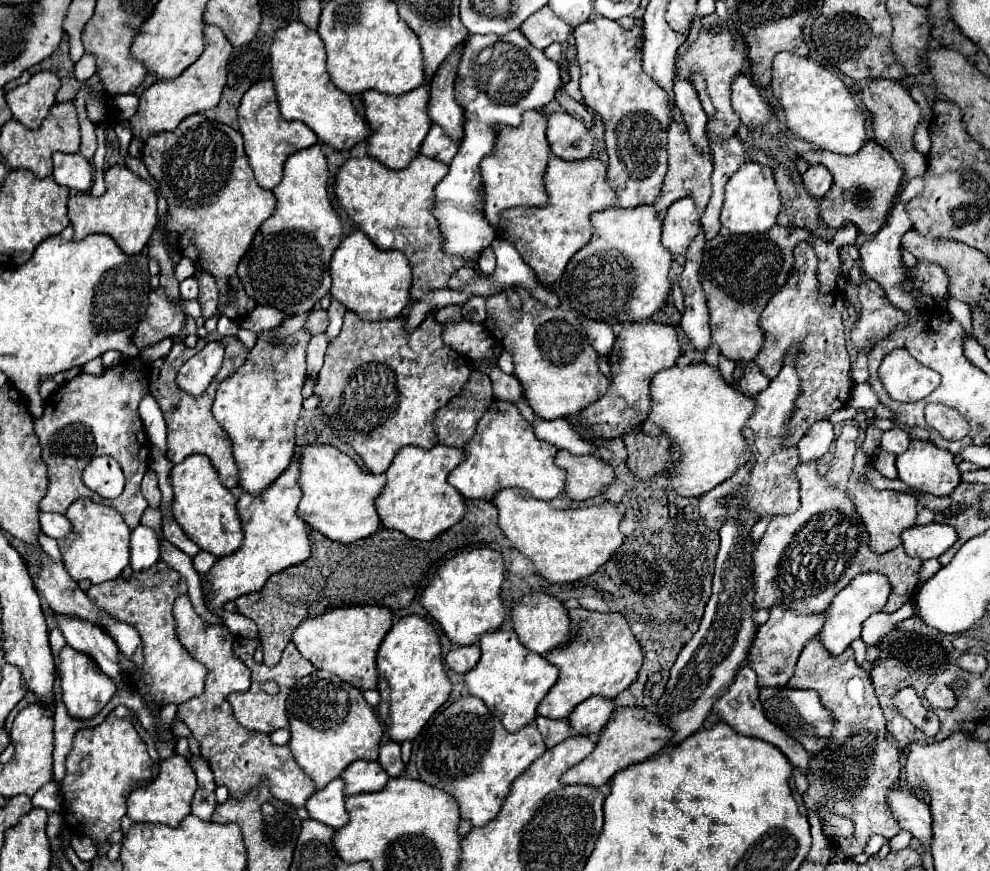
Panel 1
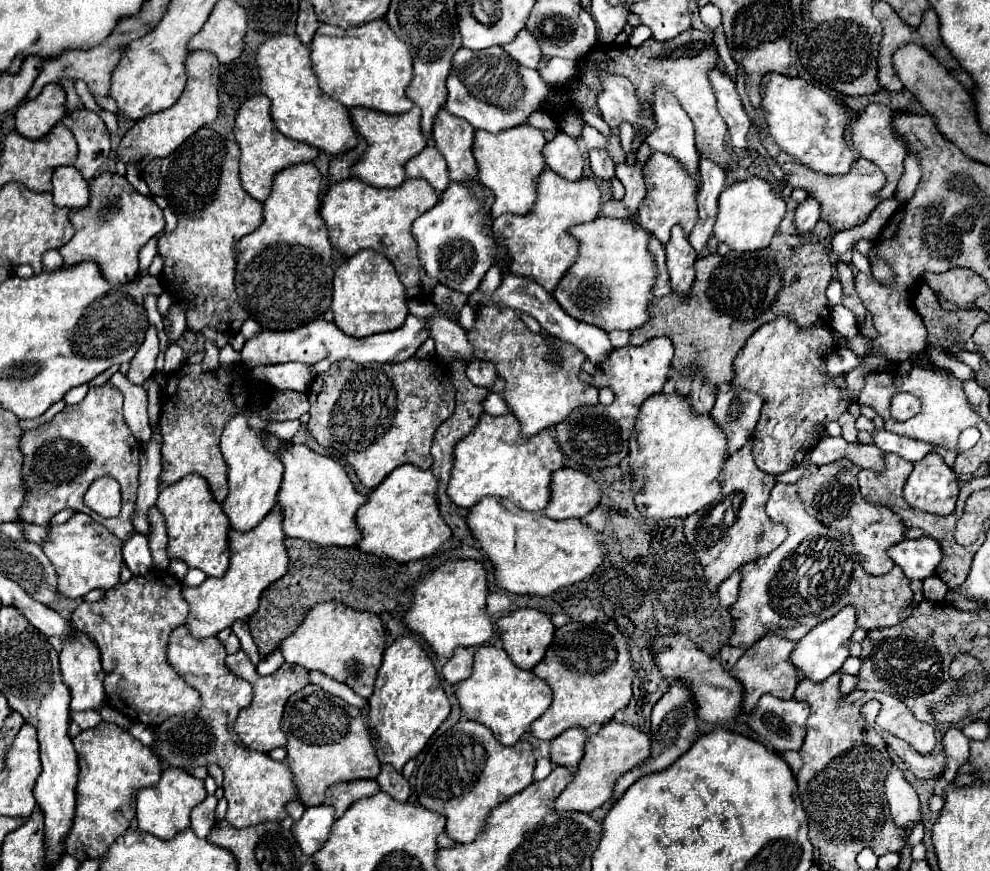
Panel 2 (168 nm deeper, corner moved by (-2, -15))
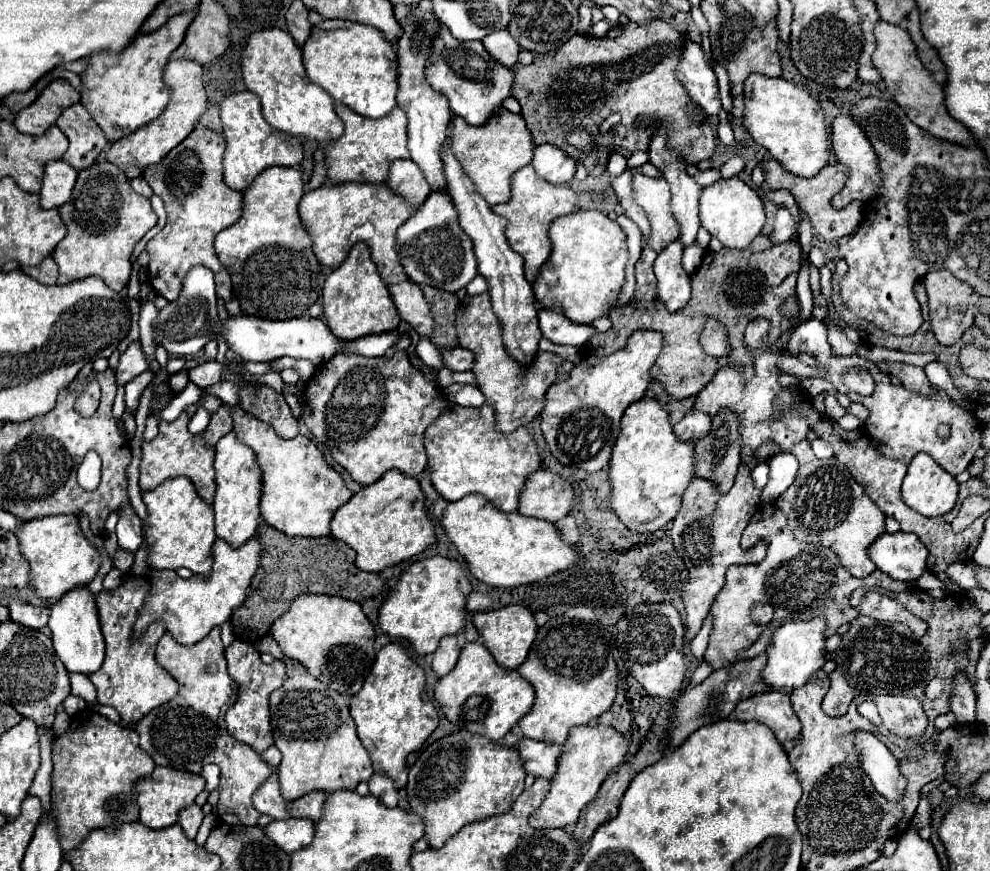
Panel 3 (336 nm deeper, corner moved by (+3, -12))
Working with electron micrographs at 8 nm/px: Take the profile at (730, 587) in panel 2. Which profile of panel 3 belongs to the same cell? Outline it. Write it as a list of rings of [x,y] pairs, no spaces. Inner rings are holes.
[[[709,615],[705,621],[703,621],[703,627],[701,631],[695,635],[695,639],[691,641],[691,653],[695,659],[703,659],[703,653],[707,649],[707,641],[709,641],[709,635],[711,635],[711,629],[713,629],[713,615]]]

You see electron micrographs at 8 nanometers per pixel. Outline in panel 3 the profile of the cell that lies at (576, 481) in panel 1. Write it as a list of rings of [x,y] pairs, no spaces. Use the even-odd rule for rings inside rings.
[[[539,469],[529,475],[517,511],[527,517],[557,523],[571,511],[573,497],[573,485],[567,479],[549,469]]]

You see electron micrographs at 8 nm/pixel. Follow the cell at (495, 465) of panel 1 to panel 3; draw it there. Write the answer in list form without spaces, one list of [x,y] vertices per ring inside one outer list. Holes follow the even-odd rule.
[[[449,405],[425,431],[425,449],[431,469],[431,483],[445,501],[459,501],[465,495],[481,493],[501,511],[517,511],[519,495],[527,477],[541,467],[539,445],[533,435],[519,427],[505,435],[495,427],[491,405],[457,407]]]

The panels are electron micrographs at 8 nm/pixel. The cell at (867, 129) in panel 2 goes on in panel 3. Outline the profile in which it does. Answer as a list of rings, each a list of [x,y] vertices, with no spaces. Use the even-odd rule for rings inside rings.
[[[839,115],[831,127],[831,141],[833,141],[831,147],[833,147],[833,153],[837,155],[837,161],[845,163],[849,167],[849,181],[845,183],[843,191],[833,197],[833,205],[839,209],[839,207],[849,205],[855,199],[859,199],[863,203],[873,201],[875,193],[879,193],[879,185],[881,185],[881,181],[879,181],[879,157],[877,157],[875,149],[871,149],[867,135],[859,129],[859,125],[855,125],[855,119],[851,115]]]

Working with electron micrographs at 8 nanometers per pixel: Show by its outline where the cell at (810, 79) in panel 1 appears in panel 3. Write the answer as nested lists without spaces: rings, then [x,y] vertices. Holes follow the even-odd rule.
[[[761,73],[747,77],[743,127],[793,175],[811,177],[829,163],[831,149],[821,105],[803,87],[783,77],[767,77]]]

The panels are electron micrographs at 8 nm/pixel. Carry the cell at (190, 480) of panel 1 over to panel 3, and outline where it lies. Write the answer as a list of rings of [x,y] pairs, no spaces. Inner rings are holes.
[[[187,477],[163,481],[153,491],[143,493],[149,517],[145,527],[145,541],[149,543],[149,565],[153,569],[187,567],[193,573],[209,575],[213,565],[211,547],[217,539],[213,527],[213,509],[205,503]]]

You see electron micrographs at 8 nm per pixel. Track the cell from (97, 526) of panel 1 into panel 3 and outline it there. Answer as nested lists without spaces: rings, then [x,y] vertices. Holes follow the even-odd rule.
[[[51,515],[43,519],[33,519],[23,523],[23,527],[15,535],[19,539],[23,557],[31,563],[31,587],[35,589],[37,597],[61,599],[67,591],[89,585],[101,569],[101,551],[91,545],[89,539],[83,535],[77,517]]]

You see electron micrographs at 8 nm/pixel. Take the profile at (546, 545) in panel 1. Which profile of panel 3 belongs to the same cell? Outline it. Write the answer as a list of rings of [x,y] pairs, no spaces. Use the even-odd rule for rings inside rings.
[[[465,495],[449,503],[441,525],[469,563],[471,573],[491,587],[519,587],[543,581],[573,567],[581,555],[577,545],[561,539],[561,531],[555,523],[521,513],[503,513],[485,501],[483,495]]]

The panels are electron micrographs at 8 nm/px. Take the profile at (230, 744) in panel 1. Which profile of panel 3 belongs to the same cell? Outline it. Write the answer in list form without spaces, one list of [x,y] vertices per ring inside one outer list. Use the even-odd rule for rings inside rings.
[[[215,627],[203,641],[195,645],[179,645],[171,633],[165,633],[157,643],[157,661],[179,683],[179,695],[145,715],[135,731],[141,737],[141,747],[153,757],[157,765],[199,773],[203,765],[215,763],[221,769],[217,815],[229,825],[257,825],[261,813],[253,807],[253,793],[267,781],[271,767],[257,751],[245,743],[237,743],[227,729],[223,715],[237,701],[235,681],[225,669],[225,647],[221,643],[221,629]]]

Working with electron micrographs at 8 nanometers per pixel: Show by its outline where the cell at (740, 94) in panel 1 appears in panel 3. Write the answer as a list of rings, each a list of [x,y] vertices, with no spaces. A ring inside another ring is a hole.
[[[687,41],[685,53],[681,57],[677,71],[679,71],[677,77],[683,83],[683,87],[689,91],[691,99],[699,103],[699,107],[707,115],[719,115],[723,107],[721,107],[717,77],[713,69],[709,67],[699,43]]]

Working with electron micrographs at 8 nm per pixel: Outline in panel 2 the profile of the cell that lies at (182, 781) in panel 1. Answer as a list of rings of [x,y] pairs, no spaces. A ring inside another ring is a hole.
[[[166,768],[156,786],[148,786],[136,796],[136,820],[142,832],[154,834],[162,840],[170,840],[178,832],[190,826],[190,810],[206,798],[204,782],[190,776],[186,770]]]

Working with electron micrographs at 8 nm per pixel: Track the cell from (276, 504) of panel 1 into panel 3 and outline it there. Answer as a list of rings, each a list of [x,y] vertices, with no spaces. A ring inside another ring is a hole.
[[[251,537],[239,549],[233,549],[227,541],[217,539],[213,545],[213,571],[209,577],[193,575],[189,579],[181,579],[175,571],[153,571],[153,591],[147,597],[147,603],[135,623],[135,637],[139,637],[151,621],[163,621],[167,625],[167,631],[181,645],[193,645],[201,641],[213,627],[229,621],[235,607],[245,601],[247,587],[259,569],[261,555],[263,545],[259,537]]]

